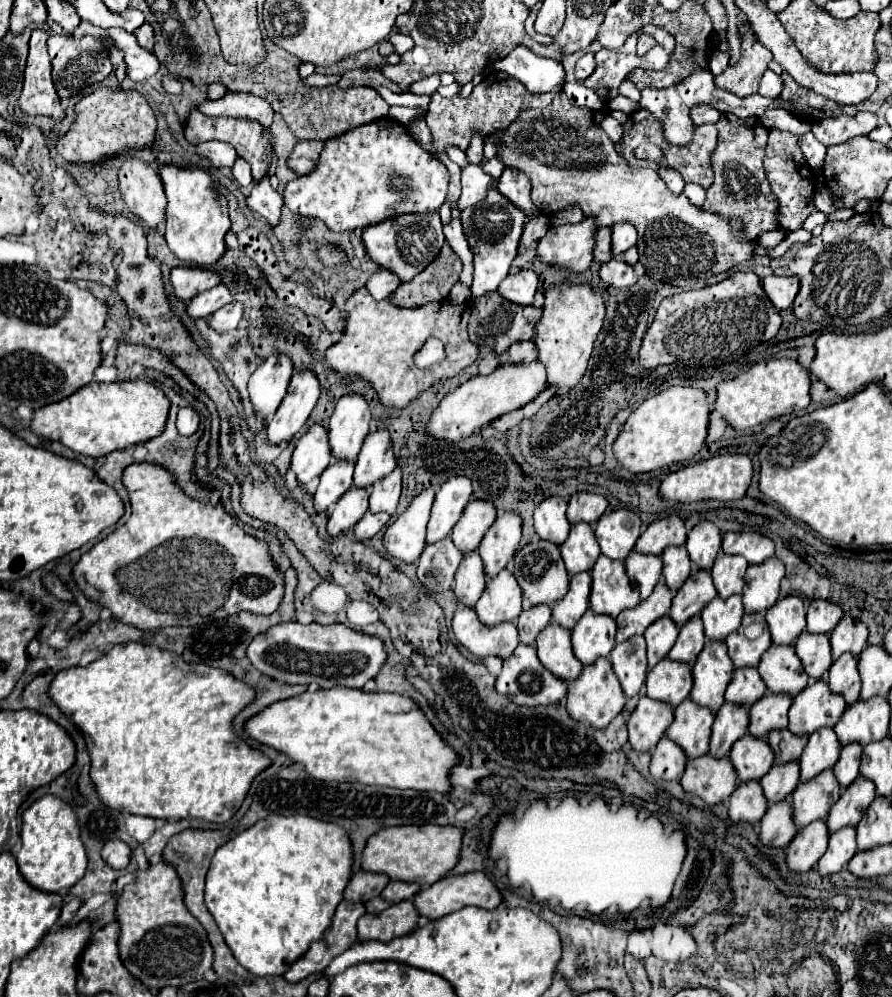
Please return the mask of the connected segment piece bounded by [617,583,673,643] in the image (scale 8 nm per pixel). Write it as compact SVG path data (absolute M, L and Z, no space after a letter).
M657 583L657 587L653 589L653 593L643 599L637 607L633 609L625 609L625 613L621 613L617 617L617 643L633 637L633 635L641 635L645 633L645 629L657 621L659 617L663 617L669 607L671 607L671 599L673 599L673 591L665 585L665 583Z

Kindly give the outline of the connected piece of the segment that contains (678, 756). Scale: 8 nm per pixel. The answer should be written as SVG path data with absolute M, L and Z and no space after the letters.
M663 735L651 759L651 775L657 781L679 779L681 773L685 771L685 763L687 763L685 751L675 741L671 741L667 735Z

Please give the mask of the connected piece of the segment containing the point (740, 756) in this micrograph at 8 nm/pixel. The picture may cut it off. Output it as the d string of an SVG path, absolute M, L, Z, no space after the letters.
M747 733L741 741L735 741L731 755L731 763L737 769L737 781L745 783L751 779L761 779L773 765L773 749L769 747L765 737L753 737Z

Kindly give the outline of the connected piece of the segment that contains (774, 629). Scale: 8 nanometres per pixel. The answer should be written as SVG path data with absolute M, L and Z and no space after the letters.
M787 595L767 611L767 623L775 645L793 645L805 629L803 597Z

